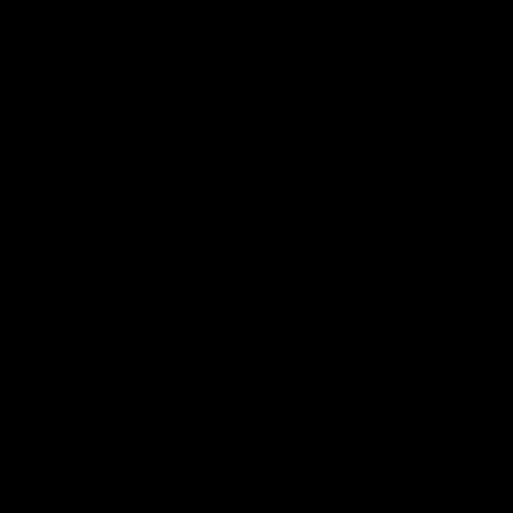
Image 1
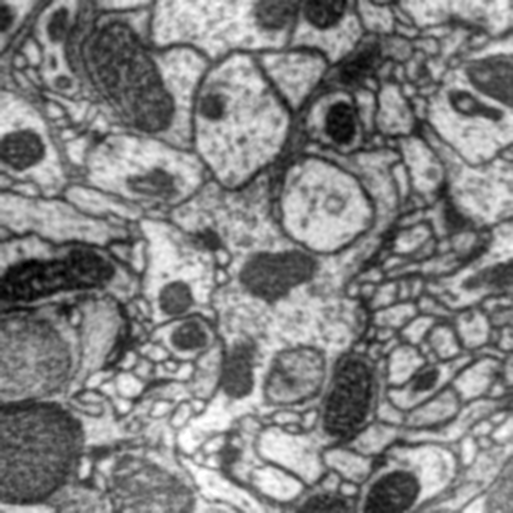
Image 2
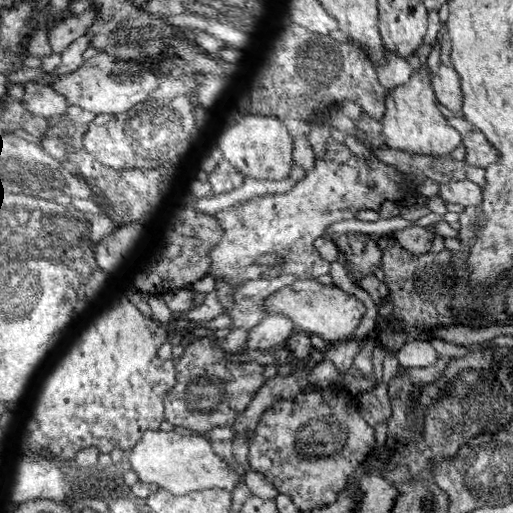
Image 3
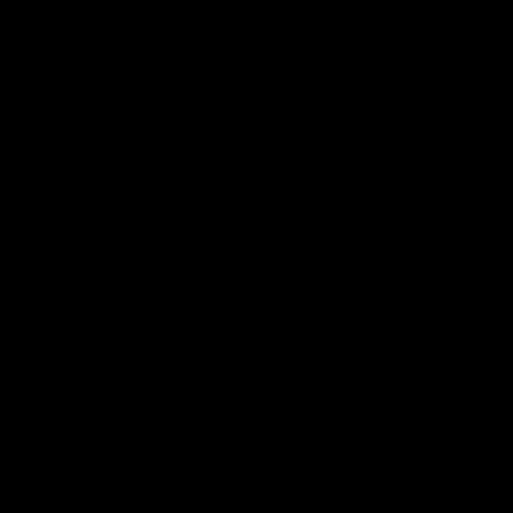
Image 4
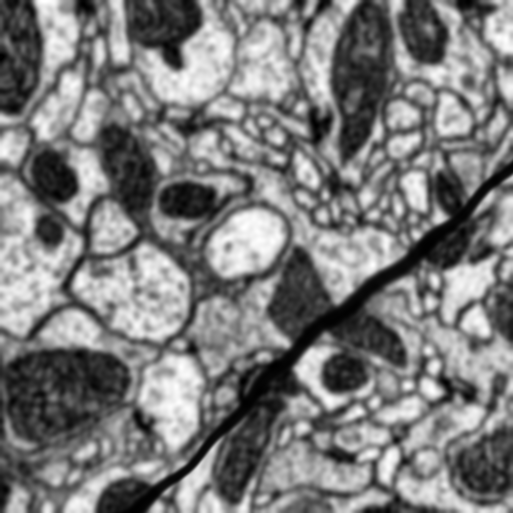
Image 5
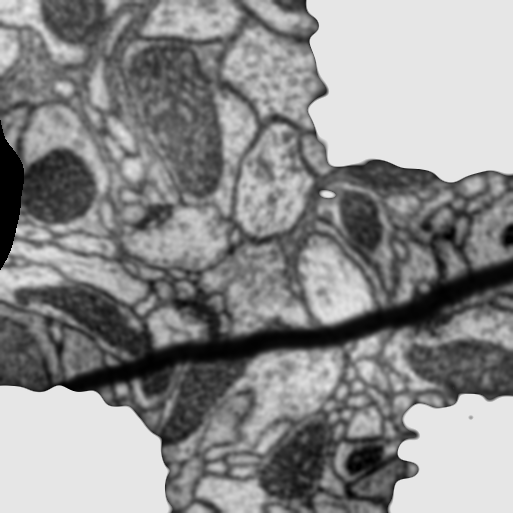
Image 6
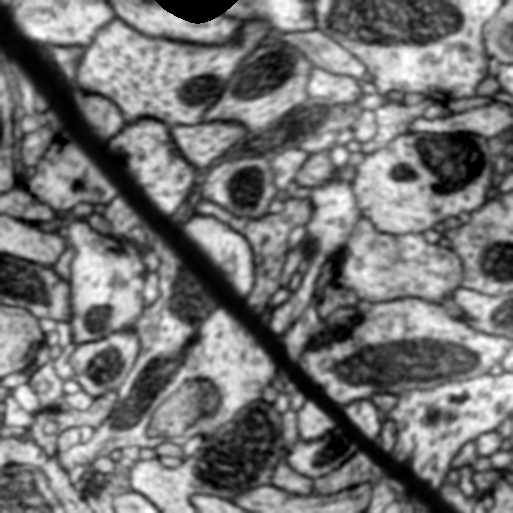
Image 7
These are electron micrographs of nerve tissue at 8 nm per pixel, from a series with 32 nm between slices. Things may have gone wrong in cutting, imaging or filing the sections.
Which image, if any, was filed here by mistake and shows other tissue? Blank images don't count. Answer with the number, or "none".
3

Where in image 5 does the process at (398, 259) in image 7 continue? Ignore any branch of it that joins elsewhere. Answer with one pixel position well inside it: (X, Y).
(265, 71)

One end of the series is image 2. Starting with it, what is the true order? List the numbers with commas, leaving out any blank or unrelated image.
2, 7, 6, 5

